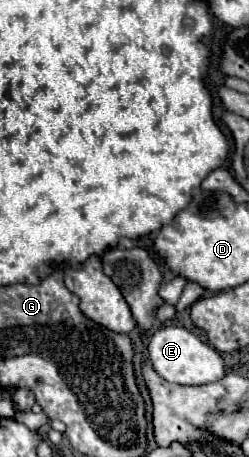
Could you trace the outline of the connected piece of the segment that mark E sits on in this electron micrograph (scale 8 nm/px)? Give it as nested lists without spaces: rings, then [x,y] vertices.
[[[179,326],[159,328],[151,336],[147,350],[149,350],[149,358],[151,358],[155,372],[163,376],[167,382],[175,382],[183,386],[199,386],[199,384],[217,382],[227,374],[221,354],[213,346],[201,342],[193,332],[179,328]]]

